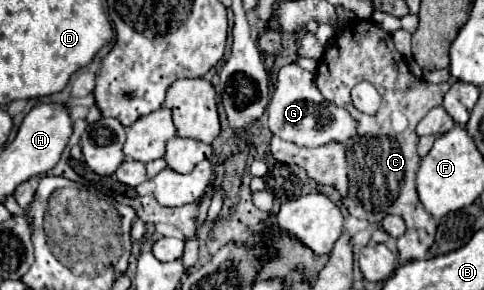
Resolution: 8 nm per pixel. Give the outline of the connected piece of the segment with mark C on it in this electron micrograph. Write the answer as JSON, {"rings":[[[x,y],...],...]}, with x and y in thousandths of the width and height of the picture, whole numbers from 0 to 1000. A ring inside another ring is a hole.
{"rings":[[[760,66],[736,72],[736,86],[715,86],[686,128],[674,183],[661,197],[649,286],[678,348],[727,390],[727,403],[740,417],[740,466],[719,493],[690,493],[657,514],[612,507],[607,493],[591,493],[574,472],[562,472],[562,541],[570,555],[632,583],[632,597],[653,631],[694,645],[707,672],[711,714],[723,728],[723,741],[740,755],[781,769],[806,734],[826,741],[839,769],[839,803],[818,831],[826,900],[872,893],[897,838],[897,803],[905,772],[872,714],[855,638],[855,610],[868,576],[868,534],[860,521],[860,431],[893,369],[913,362],[913,341],[930,307],[930,286],[868,286],[847,252],[835,197],[818,183],[810,121]],[[744,279],[773,286],[773,300],[789,328],[789,369],[769,403],[744,390],[727,362],[723,314]]]}

